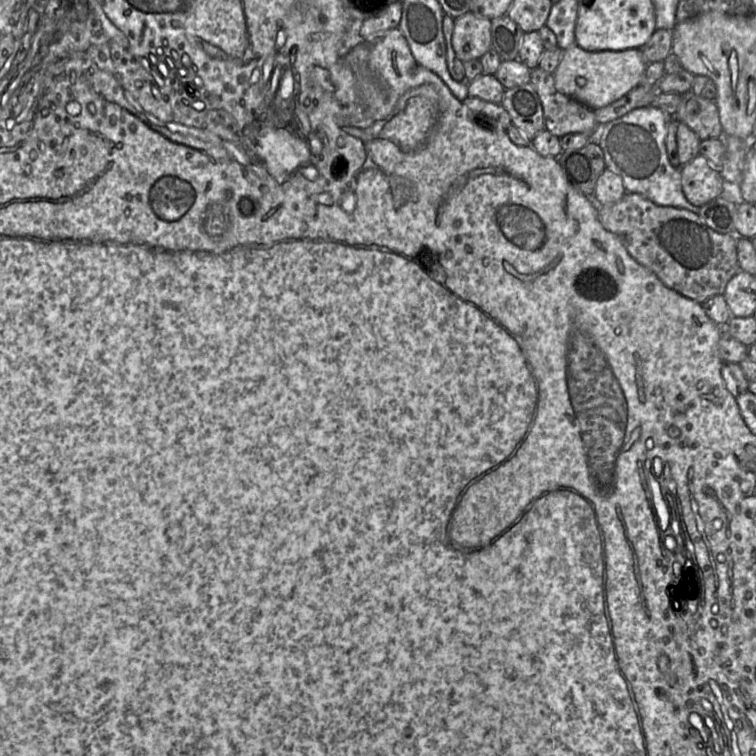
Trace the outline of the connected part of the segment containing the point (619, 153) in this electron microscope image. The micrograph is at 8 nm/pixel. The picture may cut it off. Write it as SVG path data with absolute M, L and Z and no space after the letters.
M653 105L639 107L604 125L598 123L595 131L587 135L591 137L591 141L598 143L602 148L606 168L623 178L626 192L639 193L661 206L684 208L698 214L699 207L691 204L683 193L680 168L674 167L667 155L666 135L668 123L672 117Z

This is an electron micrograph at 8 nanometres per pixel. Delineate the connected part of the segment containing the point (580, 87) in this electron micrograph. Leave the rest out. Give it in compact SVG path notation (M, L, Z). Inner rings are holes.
M574 44L563 50L559 65L554 72L555 86L559 92L591 109L598 109L619 100L637 87L642 81L647 64L640 48L586 51Z

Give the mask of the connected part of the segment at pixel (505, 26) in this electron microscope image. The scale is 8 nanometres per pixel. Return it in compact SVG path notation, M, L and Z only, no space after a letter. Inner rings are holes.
M508 15L491 20L491 48L502 61L518 59L524 31Z

